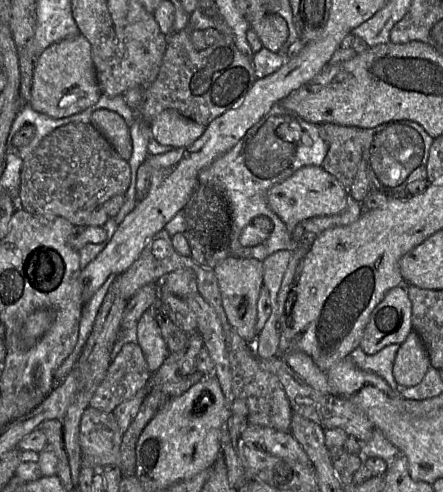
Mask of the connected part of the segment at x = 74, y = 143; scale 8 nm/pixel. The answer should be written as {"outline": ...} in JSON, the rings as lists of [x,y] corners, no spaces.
{"outline":[[[72,122],[53,130],[23,161],[20,185],[22,208],[44,219],[65,218],[76,227],[87,227],[89,217],[96,207],[115,195],[125,194],[131,179],[129,162],[120,157],[91,123]]]}

